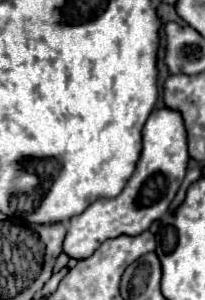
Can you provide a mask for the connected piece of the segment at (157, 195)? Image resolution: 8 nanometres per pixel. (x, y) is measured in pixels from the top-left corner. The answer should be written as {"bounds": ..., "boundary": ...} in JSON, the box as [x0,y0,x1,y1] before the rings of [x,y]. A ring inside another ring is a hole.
{"bounds":[63,107,189,261],"boundary":[[[165,107],[153,111],[141,135],[143,135],[143,151],[121,195],[117,195],[115,199],[97,199],[81,215],[69,219],[67,235],[63,241],[63,253],[67,253],[71,259],[81,261],[91,257],[95,249],[107,239],[115,239],[121,235],[135,237],[147,231],[153,221],[161,219],[167,213],[185,177],[189,161],[189,153],[185,151],[185,127],[181,127],[181,115],[165,111]]]}

